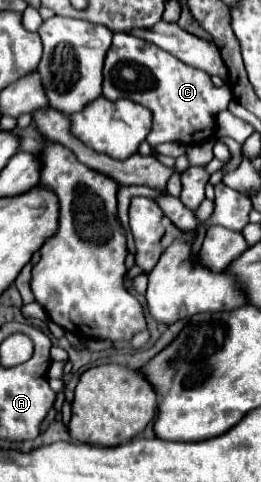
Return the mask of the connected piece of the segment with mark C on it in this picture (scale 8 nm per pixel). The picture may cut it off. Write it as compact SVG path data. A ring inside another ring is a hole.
M114 34L104 60L102 96L112 102L128 98L146 106L152 112L152 130L146 142L154 148L162 142L180 142L188 146L212 138L216 132L216 116L228 108L232 90L228 84L216 88L206 72L180 62L150 42L130 34Z

